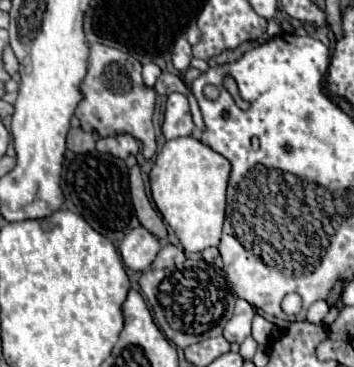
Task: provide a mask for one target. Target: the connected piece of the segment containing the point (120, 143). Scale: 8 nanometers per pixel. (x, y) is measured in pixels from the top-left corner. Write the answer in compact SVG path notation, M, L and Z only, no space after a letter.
M120 134L120 136L100 136L96 140L96 150L108 152L116 158L128 158L130 154L138 154L140 142L130 136L130 134Z

